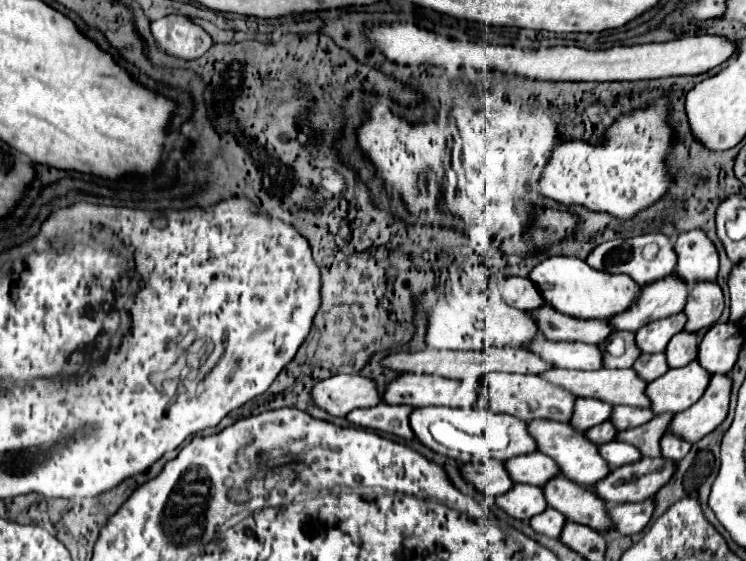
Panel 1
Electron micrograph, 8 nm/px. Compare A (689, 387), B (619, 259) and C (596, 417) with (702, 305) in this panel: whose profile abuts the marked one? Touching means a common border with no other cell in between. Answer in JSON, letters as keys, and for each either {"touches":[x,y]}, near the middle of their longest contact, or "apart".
{"A":"apart","B":"apart","C":"apart"}

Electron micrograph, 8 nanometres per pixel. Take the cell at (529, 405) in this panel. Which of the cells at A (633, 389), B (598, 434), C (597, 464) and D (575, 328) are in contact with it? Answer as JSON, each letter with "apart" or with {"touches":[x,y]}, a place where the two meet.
{"A":{"touches":[557,385]},"B":"apart","C":{"touches":[548,418]},"D":"apart"}

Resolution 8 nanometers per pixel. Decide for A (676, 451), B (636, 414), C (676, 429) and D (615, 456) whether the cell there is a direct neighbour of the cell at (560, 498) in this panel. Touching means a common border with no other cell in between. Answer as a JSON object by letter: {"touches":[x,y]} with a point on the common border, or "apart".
{"A":"apart","B":"apart","C":"apart","D":"apart"}

